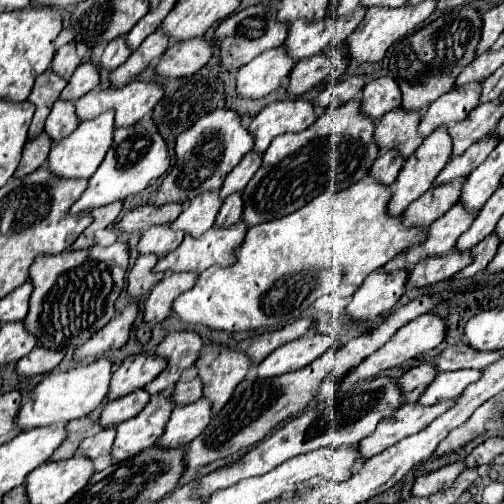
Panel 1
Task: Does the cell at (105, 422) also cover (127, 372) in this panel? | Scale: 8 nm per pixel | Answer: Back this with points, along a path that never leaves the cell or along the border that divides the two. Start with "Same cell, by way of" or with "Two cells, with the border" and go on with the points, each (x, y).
Two cells, with the border (106, 401), (120, 399), (120, 397), (125, 397), (126, 395), (129, 395), (130, 393), (137, 391), (138, 389), (144, 388)

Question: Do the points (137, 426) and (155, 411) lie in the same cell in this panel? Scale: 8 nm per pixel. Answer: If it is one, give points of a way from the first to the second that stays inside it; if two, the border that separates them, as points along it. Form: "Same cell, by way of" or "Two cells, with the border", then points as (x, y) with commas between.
Same cell, by way of (138, 425)

